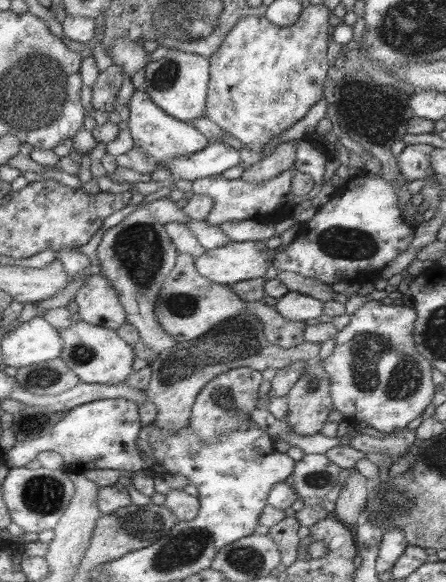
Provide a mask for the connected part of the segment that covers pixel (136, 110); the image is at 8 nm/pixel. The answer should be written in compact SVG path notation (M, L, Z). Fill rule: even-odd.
M142 88L134 89L127 107L130 113L126 129L132 137L133 146L151 155L158 162L159 167L163 167L168 160L198 153L208 143L207 138L198 133L189 123L177 121L161 111Z

